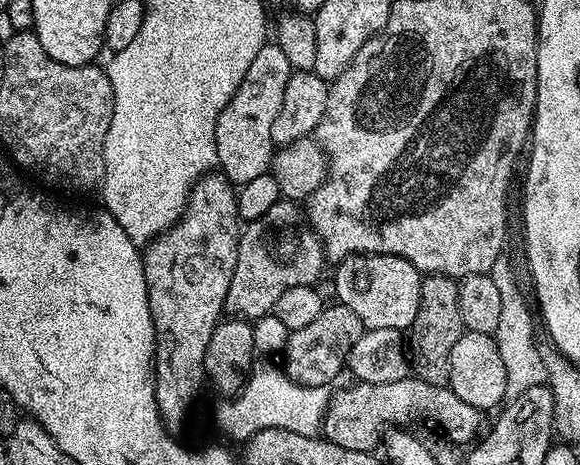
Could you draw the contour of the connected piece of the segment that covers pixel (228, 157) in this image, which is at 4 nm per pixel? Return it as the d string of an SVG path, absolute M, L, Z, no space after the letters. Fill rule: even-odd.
M266 43L259 55L255 55L251 67L247 67L243 83L239 83L235 95L231 95L219 115L215 127L217 164L220 172L224 173L234 186L246 185L258 175L270 172L275 152L271 126L275 124L275 115L279 115L279 107L283 107L283 91L287 91L290 72L287 55L283 55L276 43Z

